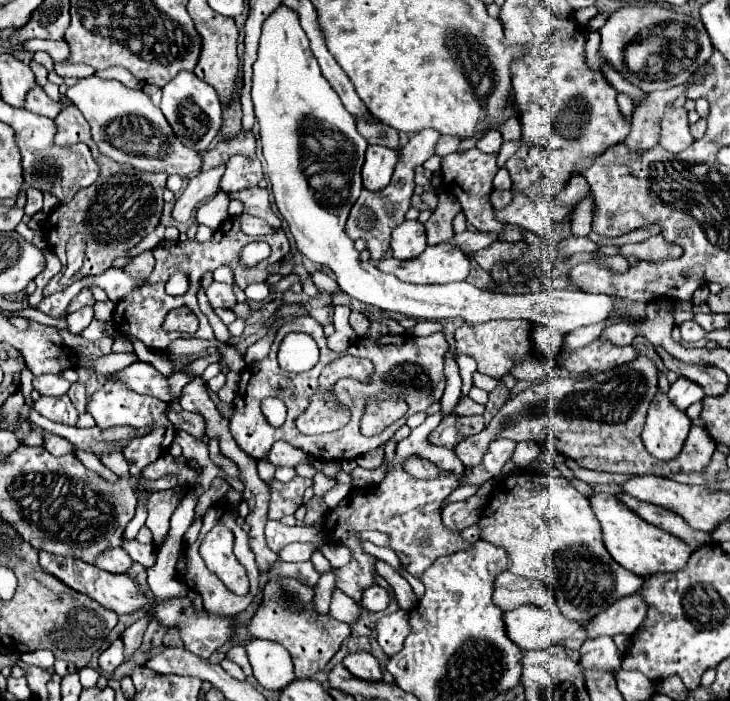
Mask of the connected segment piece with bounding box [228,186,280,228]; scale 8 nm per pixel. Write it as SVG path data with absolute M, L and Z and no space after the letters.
M260 186L244 188L244 190L228 194L228 198L230 200L240 200L244 204L244 214L264 218L274 228L280 228L280 218L270 208L270 200L268 200L268 190L266 188L260 188Z

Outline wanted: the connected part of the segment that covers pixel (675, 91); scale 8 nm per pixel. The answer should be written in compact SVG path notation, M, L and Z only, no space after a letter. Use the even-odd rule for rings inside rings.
M686 84L674 86L664 92L652 92L648 94L648 100L644 100L644 104L634 106L632 130L624 140L630 152L646 152L658 144L660 112L664 110L664 104L674 102L678 96L684 96L684 92L686 92Z

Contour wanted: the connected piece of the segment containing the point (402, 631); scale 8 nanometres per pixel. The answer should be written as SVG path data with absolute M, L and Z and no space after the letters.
M398 610L394 614L382 616L376 622L376 630L378 630L378 644L382 646L386 656L394 656L396 652L400 652L404 638L412 632L410 622L408 622L408 612Z

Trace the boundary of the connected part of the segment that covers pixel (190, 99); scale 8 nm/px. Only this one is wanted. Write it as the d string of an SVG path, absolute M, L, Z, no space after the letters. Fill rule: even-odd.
M180 72L162 90L164 96L160 102L160 110L170 122L174 134L180 138L182 144L188 144L188 148L204 152L222 126L222 106L218 102L216 90L210 84L204 84L200 78L196 78L194 72Z

